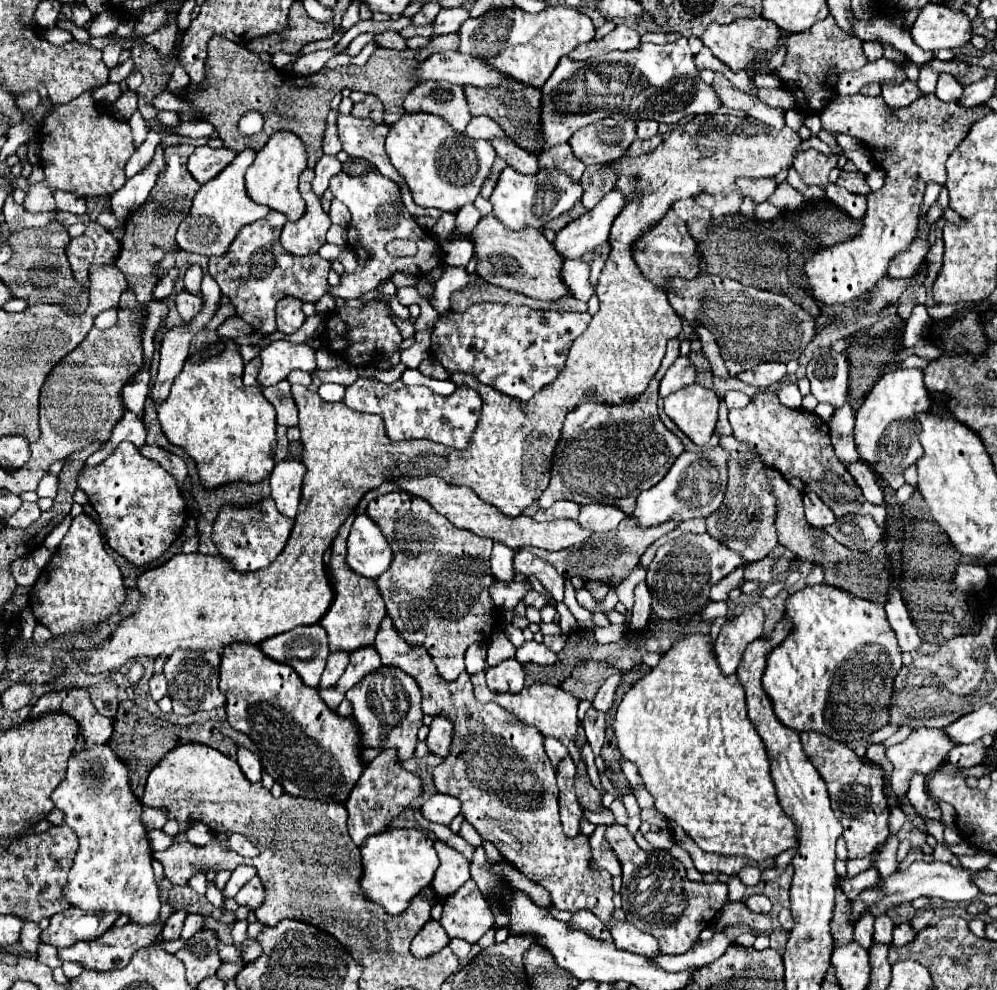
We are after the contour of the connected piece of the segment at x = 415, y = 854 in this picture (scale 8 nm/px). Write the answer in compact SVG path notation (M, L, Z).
M388 830L378 836L368 836L360 848L364 874L360 886L364 894L380 904L388 914L402 914L414 896L426 886L430 886L434 872L440 866L438 854L434 850L434 840L420 830Z

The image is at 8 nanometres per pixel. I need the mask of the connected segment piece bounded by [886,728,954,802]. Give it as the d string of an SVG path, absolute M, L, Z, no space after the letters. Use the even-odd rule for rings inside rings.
M918 728L904 742L894 744L894 746L890 746L886 750L886 754L888 754L888 758L890 758L892 766L894 766L892 776L890 776L890 786L892 786L892 792L898 798L898 802L902 802L906 798L910 778L914 774L932 774L936 768L940 768L942 762L944 762L944 758L952 750L952 746L954 746L954 742L950 742L950 738L946 738L942 734L942 730L936 730L936 728Z

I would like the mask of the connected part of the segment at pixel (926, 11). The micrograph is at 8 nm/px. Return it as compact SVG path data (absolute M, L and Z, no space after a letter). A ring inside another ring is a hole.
M928 4L922 8L910 34L922 50L954 50L970 42L972 22L964 12L956 12L940 4Z

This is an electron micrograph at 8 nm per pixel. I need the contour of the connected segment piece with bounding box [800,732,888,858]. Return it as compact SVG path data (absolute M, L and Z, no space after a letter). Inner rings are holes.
M800 732L800 740L808 760L814 764L814 768L826 782L832 810L844 828L848 858L872 854L876 850L876 844L888 838L888 802L884 794L884 770L878 764L856 756L856 752L846 744L826 738L824 734Z

